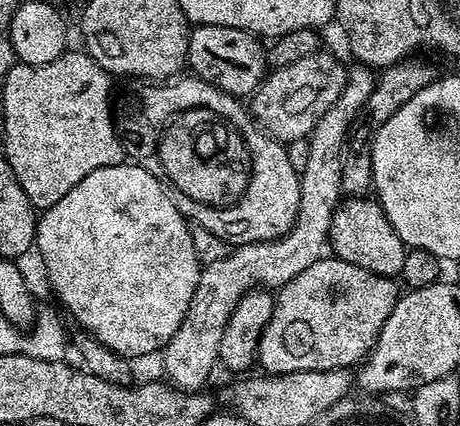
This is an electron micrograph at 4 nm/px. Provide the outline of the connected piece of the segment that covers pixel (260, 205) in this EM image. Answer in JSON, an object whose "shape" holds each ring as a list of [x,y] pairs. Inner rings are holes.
{"shape":[[[184,74],[171,82],[159,85],[160,96],[164,96],[164,108],[188,108],[188,104],[204,104],[204,108],[216,108],[216,112],[224,112],[236,128],[244,128],[244,144],[248,144],[248,152],[256,148],[260,152],[260,164],[268,164],[268,168],[260,168],[268,180],[228,180],[228,190],[242,190],[237,204],[229,203],[225,208],[204,208],[204,204],[196,204],[196,200],[188,200],[184,192],[176,192],[171,196],[176,208],[192,224],[206,226],[206,230],[214,230],[229,245],[253,244],[263,240],[276,240],[285,236],[294,226],[294,218],[298,214],[300,201],[300,173],[297,165],[292,165],[283,143],[265,134],[260,125],[252,118],[252,113],[246,107],[243,99],[231,96],[218,86],[200,79],[195,74]],[[188,200],[188,204],[184,204]]]}

